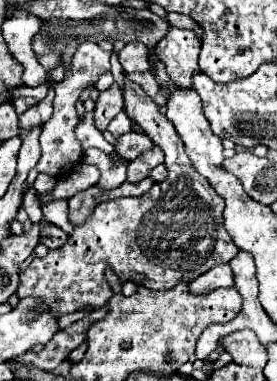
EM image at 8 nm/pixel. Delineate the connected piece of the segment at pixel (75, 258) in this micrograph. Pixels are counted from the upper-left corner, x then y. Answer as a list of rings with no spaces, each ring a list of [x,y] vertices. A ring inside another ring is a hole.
[[[126,81],[124,87],[124,105],[126,115],[164,151],[168,177],[154,183],[142,197],[98,203],[86,223],[74,225],[74,231],[62,247],[50,251],[42,259],[34,259],[28,269],[20,273],[20,299],[26,295],[40,297],[48,303],[50,311],[60,317],[80,311],[86,305],[98,309],[108,303],[112,289],[104,277],[106,269],[114,271],[120,283],[134,281],[154,291],[166,291],[178,283],[194,281],[212,267],[228,263],[238,253],[238,247],[222,223],[222,197],[208,179],[194,171],[174,125],[158,111],[158,105],[148,95],[142,95],[142,89],[134,87],[130,81]]]

